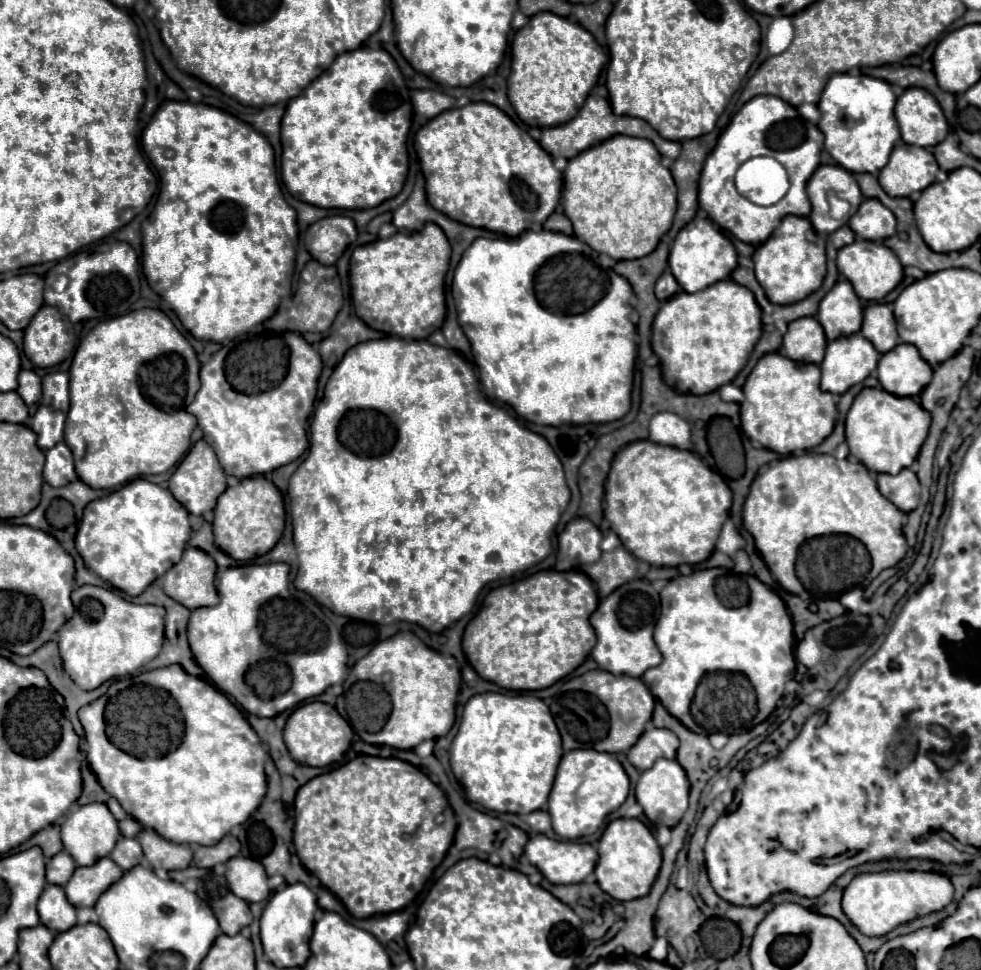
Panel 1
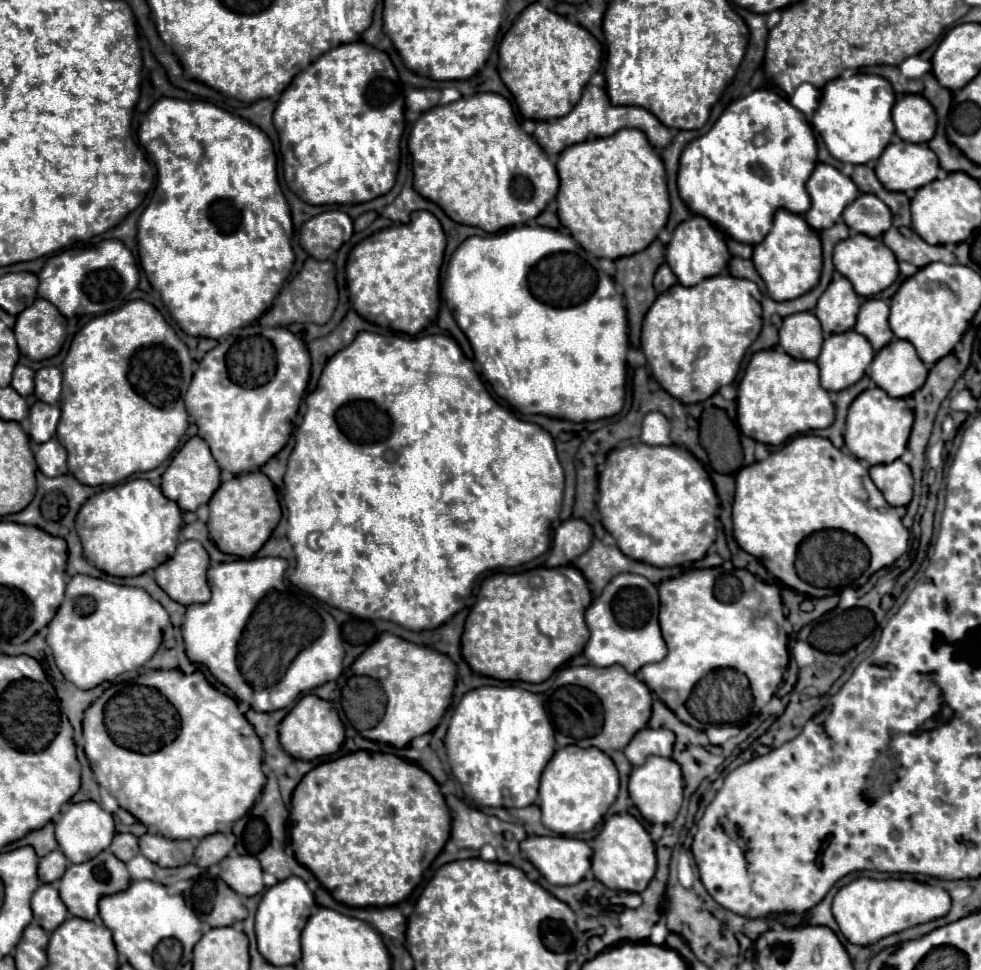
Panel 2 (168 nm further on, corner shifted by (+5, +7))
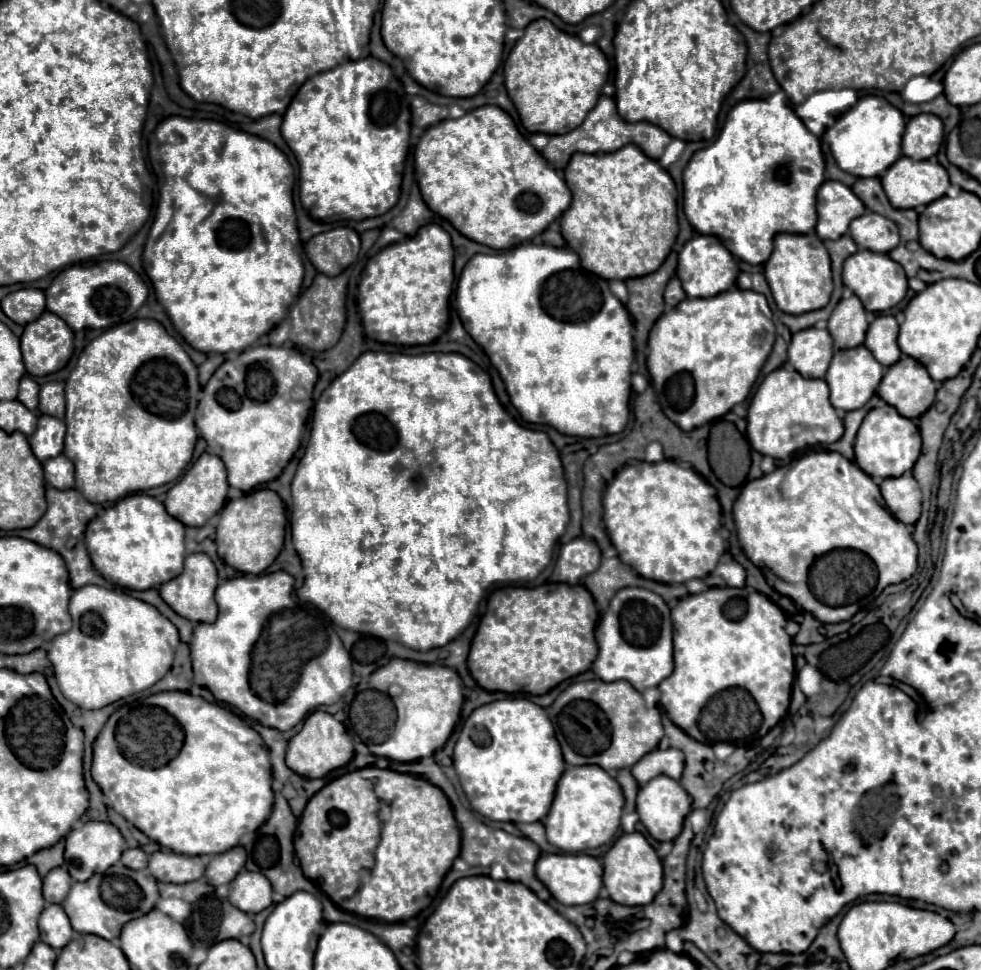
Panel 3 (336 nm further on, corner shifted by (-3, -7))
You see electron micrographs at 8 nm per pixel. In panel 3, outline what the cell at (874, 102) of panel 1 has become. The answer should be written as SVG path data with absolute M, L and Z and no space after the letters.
M861 97L829 131L823 141L829 143L837 165L855 177L879 177L901 157L901 137L905 129L905 117L899 109L889 105L883 97Z

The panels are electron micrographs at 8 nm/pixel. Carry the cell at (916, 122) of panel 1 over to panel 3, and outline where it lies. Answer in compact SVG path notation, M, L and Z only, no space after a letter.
M921 113L907 121L903 135L903 155L911 159L929 159L937 155L943 143L943 123L937 115Z

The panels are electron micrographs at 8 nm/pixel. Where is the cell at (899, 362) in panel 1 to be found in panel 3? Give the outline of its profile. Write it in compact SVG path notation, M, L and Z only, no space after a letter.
M903 355L881 379L877 395L893 405L903 417L921 417L935 401L937 385L921 363Z

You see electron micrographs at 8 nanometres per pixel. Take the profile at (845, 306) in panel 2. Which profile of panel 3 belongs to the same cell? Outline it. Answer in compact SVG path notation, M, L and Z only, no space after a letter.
M851 295L841 299L829 317L829 333L833 335L835 349L851 349L859 347L865 341L867 333L867 313L861 301Z

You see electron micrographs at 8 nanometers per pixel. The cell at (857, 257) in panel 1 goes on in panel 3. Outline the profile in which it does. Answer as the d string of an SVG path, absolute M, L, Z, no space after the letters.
M859 249L859 253L847 257L843 265L843 283L861 299L863 307L871 313L895 307L907 293L907 275L903 267L897 261L889 259L889 255L873 253L867 249Z

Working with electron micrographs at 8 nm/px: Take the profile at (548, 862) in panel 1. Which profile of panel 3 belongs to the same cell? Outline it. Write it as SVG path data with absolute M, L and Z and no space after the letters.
M545 853L537 861L537 879L551 891L551 895L563 905L587 905L597 899L601 889L603 867L595 857L571 855L571 853Z

